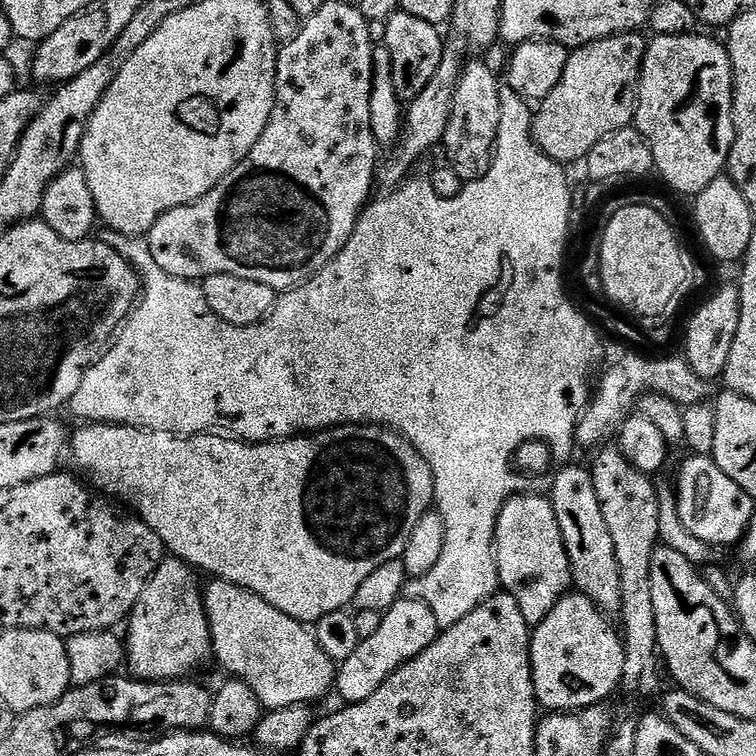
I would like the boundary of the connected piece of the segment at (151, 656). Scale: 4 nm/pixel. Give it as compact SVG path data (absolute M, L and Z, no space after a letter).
M161 560L126 621L126 664L132 667L130 672L133 677L142 680L180 680L183 672L192 672L202 667L208 659L213 659L206 592L200 589L199 578L183 560Z

